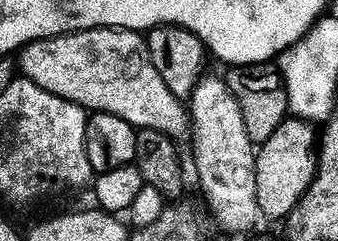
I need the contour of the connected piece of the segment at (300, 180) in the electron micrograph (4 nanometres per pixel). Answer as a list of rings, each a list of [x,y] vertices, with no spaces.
[[[288,117],[263,143],[258,144],[255,153],[255,176],[257,177],[257,205],[264,216],[286,220],[287,215],[301,201],[305,189],[315,176],[317,158],[317,131],[305,119]]]

